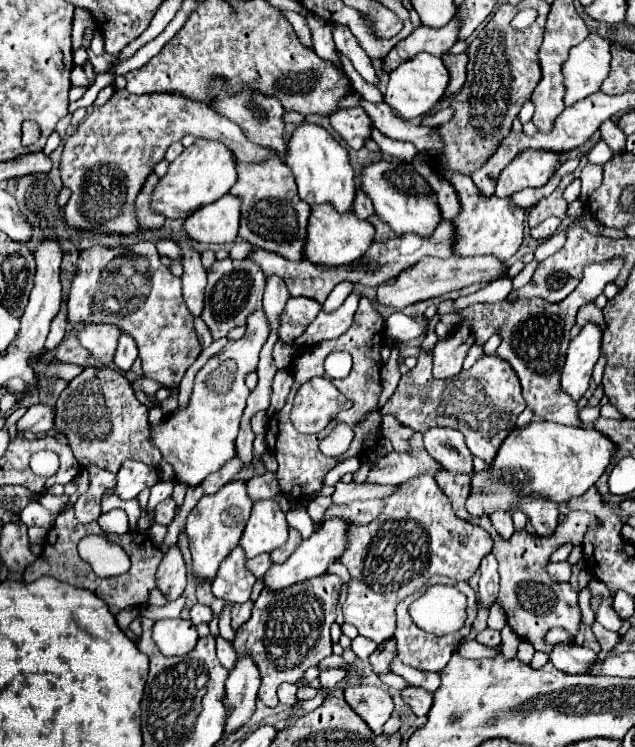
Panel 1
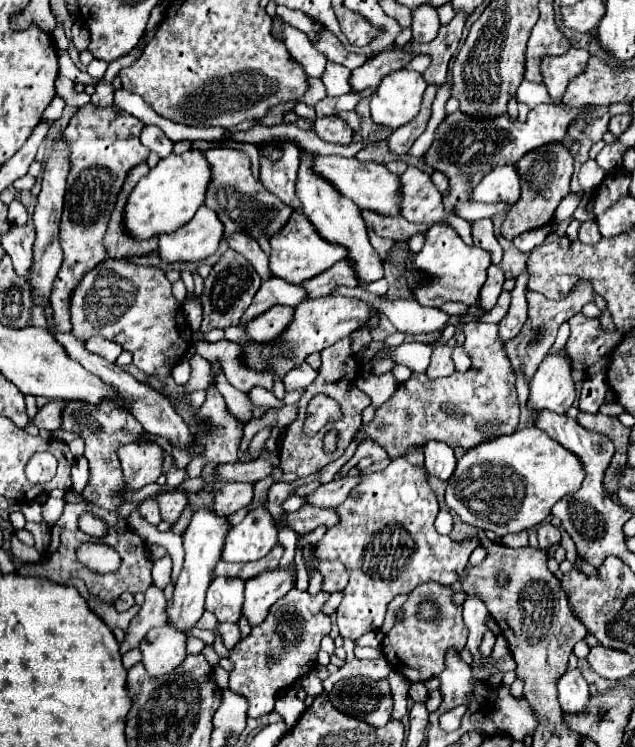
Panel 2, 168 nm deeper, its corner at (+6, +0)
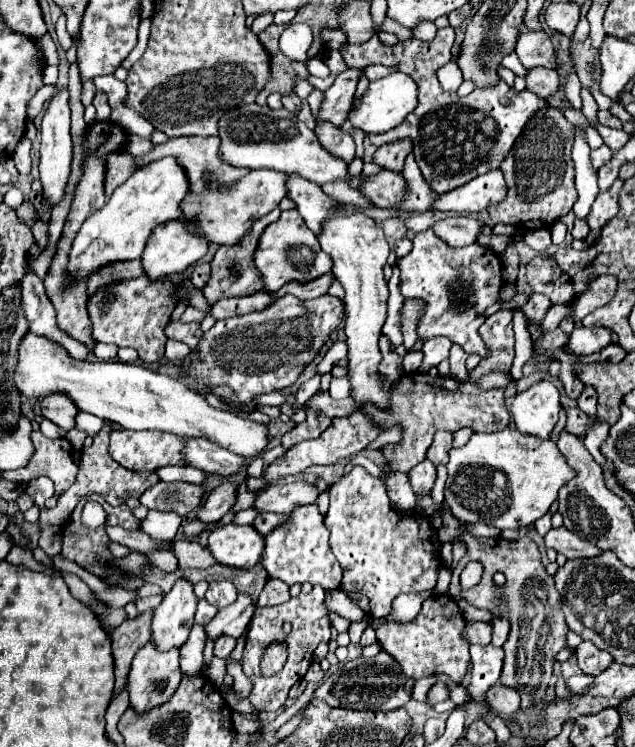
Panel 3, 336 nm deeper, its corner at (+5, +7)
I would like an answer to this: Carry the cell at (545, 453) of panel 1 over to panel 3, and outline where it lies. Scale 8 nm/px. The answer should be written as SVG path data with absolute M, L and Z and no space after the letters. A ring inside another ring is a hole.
M511 428L491 434L473 432L465 446L449 452L447 470L445 504L451 514L463 522L483 522L499 530L517 530L545 516L559 488L575 476L555 442Z

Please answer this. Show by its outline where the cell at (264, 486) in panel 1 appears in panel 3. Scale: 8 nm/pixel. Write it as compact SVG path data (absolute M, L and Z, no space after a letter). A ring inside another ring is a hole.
M225 482L219 488L215 488L207 496L207 502L203 502L201 508L197 510L197 520L203 524L211 524L211 522L221 520L237 500L235 490L237 490L237 486L231 482Z

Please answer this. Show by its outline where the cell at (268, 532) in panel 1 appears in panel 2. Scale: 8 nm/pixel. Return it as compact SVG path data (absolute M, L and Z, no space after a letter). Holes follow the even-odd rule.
M266 507L250 511L242 523L234 525L226 537L222 559L230 563L248 563L262 559L278 541L276 523Z

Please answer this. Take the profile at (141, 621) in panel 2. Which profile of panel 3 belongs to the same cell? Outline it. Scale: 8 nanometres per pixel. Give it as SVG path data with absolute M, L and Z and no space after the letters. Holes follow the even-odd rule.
M145 612L135 620L125 620L111 634L111 648L115 658L115 692L117 696L127 684L127 672L133 656L139 648L143 648L151 640L151 616L153 612Z

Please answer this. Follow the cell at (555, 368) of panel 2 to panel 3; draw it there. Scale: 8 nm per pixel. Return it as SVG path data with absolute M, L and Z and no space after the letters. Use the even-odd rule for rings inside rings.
M541 380L517 394L511 404L513 422L519 432L549 438L559 420L559 390L551 380Z

